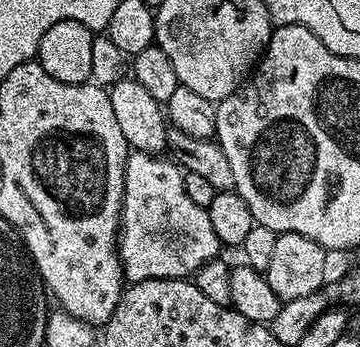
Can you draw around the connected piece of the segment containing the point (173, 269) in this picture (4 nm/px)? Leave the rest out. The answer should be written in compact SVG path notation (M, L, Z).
M129 152L124 168L118 252L129 282L188 279L207 261L221 256L222 246L218 235L214 235L208 210L186 195L184 173L175 160L154 153Z

